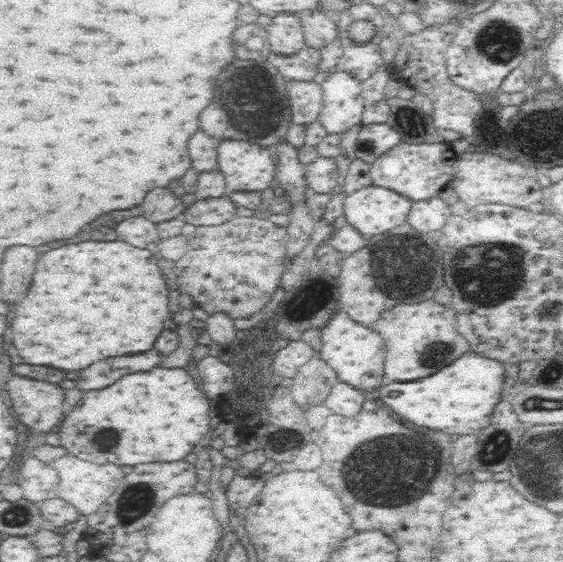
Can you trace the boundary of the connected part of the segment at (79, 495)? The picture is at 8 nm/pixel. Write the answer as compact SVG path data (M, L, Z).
M66 455L56 459L56 469L60 473L58 477L58 485L60 485L60 497L64 501L68 501L70 505L80 511L80 515L94 515L100 511L100 507L104 505L104 501L110 499L110 495L116 491L120 479L124 477L122 469L118 469L114 463L106 463L104 467L90 463L90 461L80 461L74 455Z

